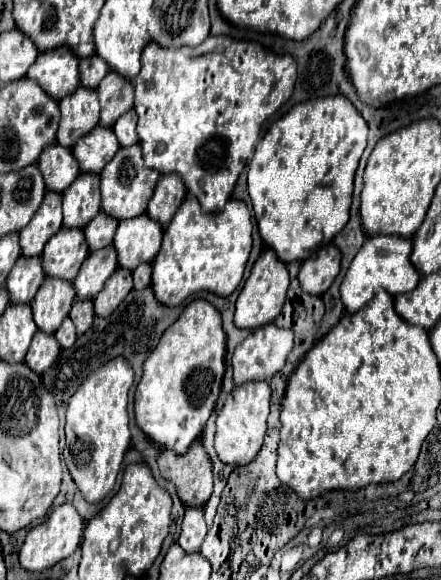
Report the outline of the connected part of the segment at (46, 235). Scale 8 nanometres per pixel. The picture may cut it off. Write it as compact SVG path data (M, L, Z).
M49 191L41 203L41 211L37 211L37 215L29 221L29 227L19 233L21 255L41 255L45 243L61 229L61 219L61 195Z

